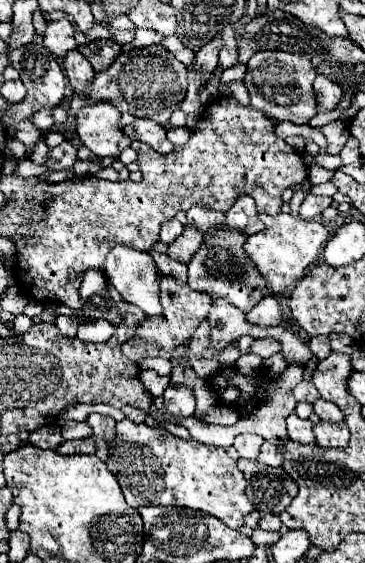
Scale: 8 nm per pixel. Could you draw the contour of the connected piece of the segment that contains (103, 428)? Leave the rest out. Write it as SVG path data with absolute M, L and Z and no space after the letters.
M90 414L86 418L86 422L92 426L94 436L102 438L104 442L112 442L116 438L116 422L110 416L102 416L102 414Z

